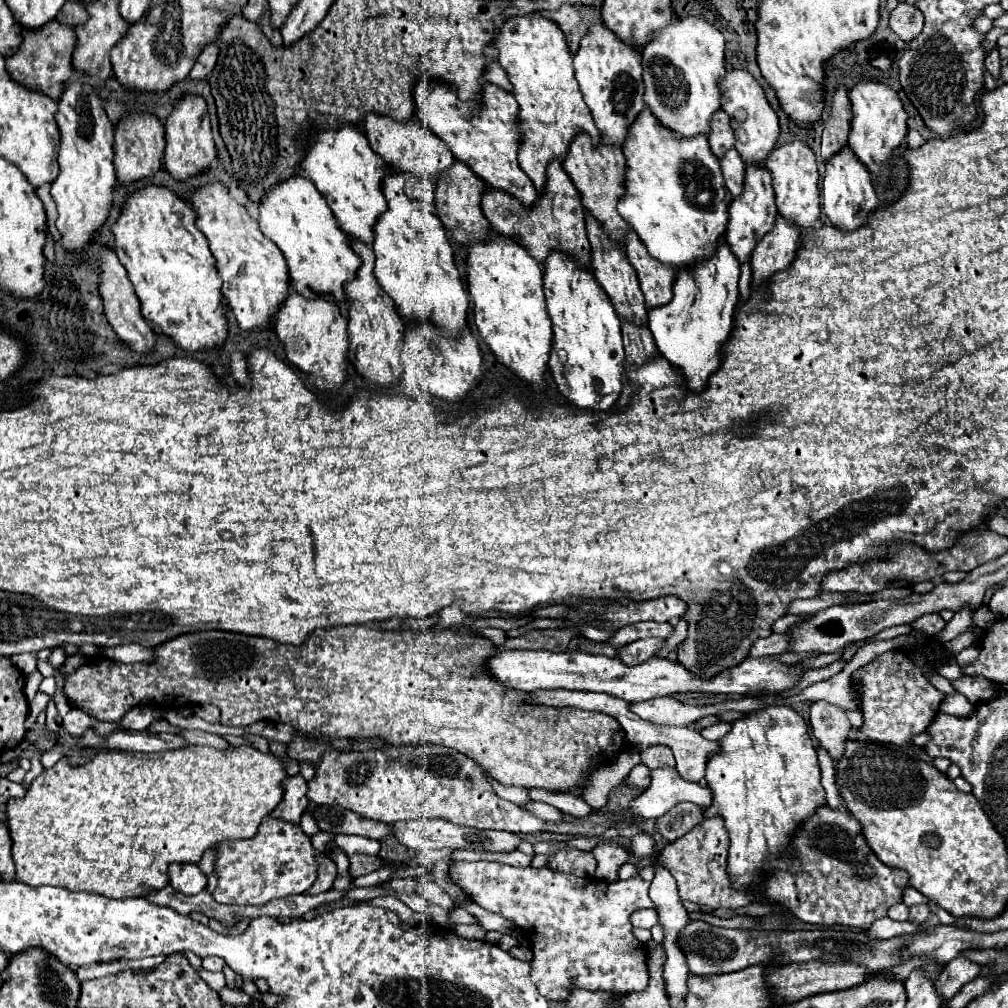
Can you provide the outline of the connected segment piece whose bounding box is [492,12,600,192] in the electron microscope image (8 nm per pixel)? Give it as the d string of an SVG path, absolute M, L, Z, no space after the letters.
M534 12L526 16L514 16L504 22L500 34L492 42L498 48L498 62L506 70L512 84L512 96L520 110L516 126L520 130L518 162L530 176L538 192L544 190L546 166L552 158L564 158L566 150L578 130L586 130L592 142L598 142L598 128L582 100L578 82L574 78L572 54L566 44L564 32L550 18Z

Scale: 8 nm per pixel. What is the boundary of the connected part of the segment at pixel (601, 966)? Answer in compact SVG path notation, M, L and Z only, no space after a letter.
M452 862L450 878L482 908L496 912L508 922L516 924L528 940L532 942L532 968L530 980L536 984L538 992L548 1000L566 1000L574 988L586 990L604 990L618 996L632 992L642 992L648 986L648 966L646 966L646 946L632 936L630 916L634 910L652 906L648 898L648 882L640 874L628 880L606 882L600 878L580 878L568 872L552 870L550 866L542 868L514 868L500 862Z

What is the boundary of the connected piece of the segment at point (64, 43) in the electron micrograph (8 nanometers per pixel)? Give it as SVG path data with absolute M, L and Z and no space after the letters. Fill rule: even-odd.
M50 20L50 24L46 22L38 30L24 28L22 30L22 44L18 46L18 50L10 58L6 58L6 68L8 68L8 72L12 74L14 80L24 82L30 88L38 88L44 94L58 100L60 94L62 94L64 82L72 74L74 46L76 46L74 30L68 24L60 24L58 20Z

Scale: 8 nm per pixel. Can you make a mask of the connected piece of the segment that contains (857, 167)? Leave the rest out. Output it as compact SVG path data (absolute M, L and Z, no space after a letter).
M848 144L842 146L826 162L826 172L822 180L822 210L826 212L826 216L834 226L840 226L840 230L856 230L866 222L868 212L872 212L876 204L878 204L878 196L866 166L858 160L858 156L852 152Z

